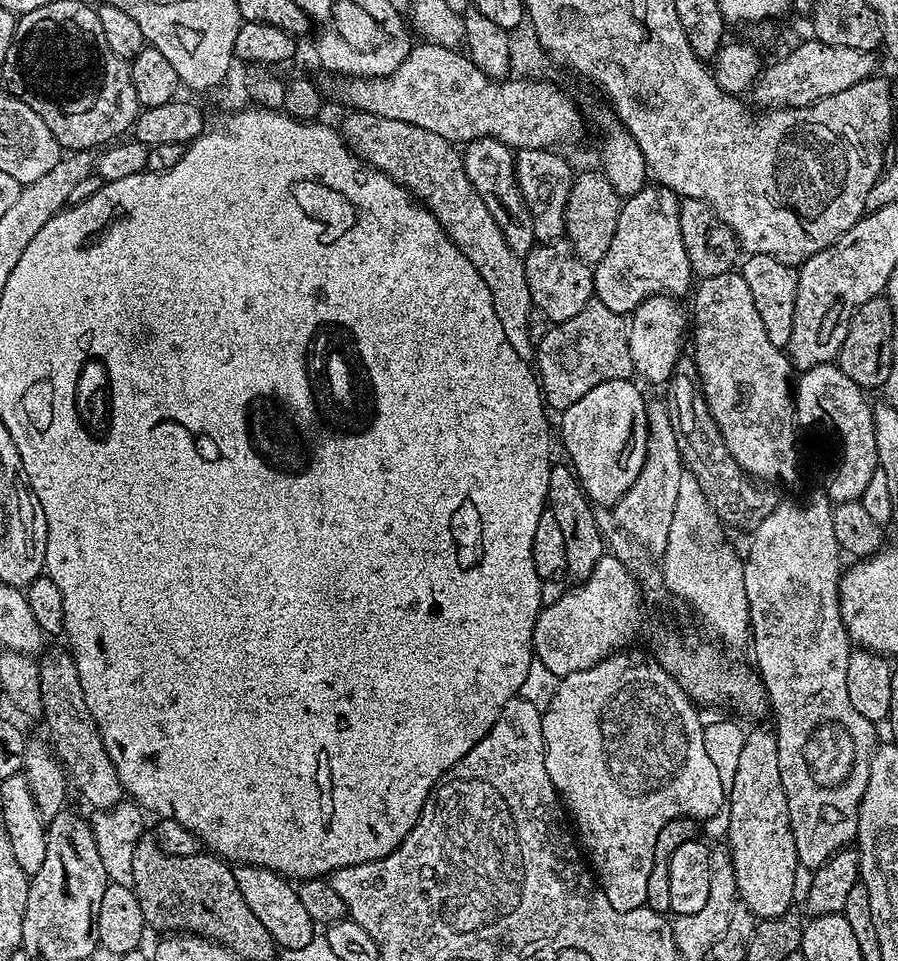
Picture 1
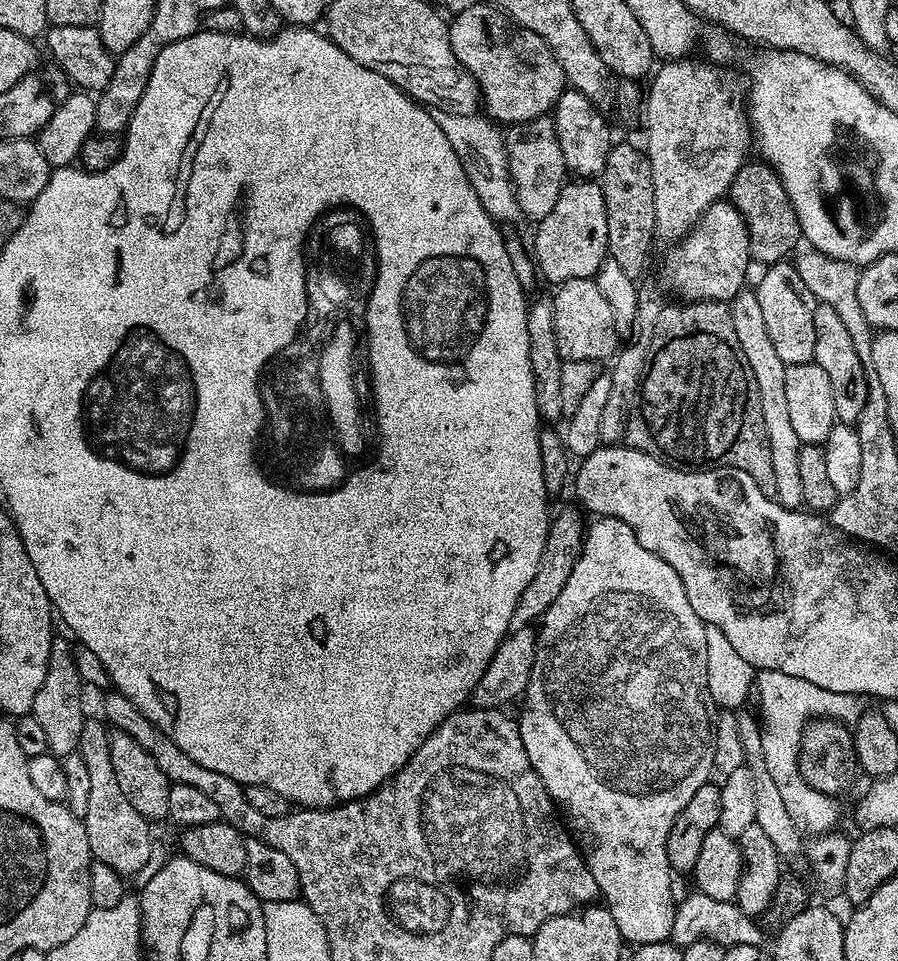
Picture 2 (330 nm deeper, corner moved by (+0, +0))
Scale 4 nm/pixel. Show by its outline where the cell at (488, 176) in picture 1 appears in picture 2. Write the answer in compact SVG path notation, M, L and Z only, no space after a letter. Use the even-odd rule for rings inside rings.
M551 115L539 116L511 125L504 132L504 149L508 155L508 173L521 213L525 217L529 216L532 222L546 218L546 214L554 210L554 202L558 202L558 194L562 194L569 175L562 158L562 146L558 146L555 119Z

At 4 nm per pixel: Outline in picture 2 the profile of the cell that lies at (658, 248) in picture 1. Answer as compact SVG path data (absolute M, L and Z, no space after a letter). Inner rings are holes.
M727 199L711 204L683 240L671 249L664 264L664 276L685 301L723 300L730 302L745 291L744 279L750 265L750 242L742 214Z

